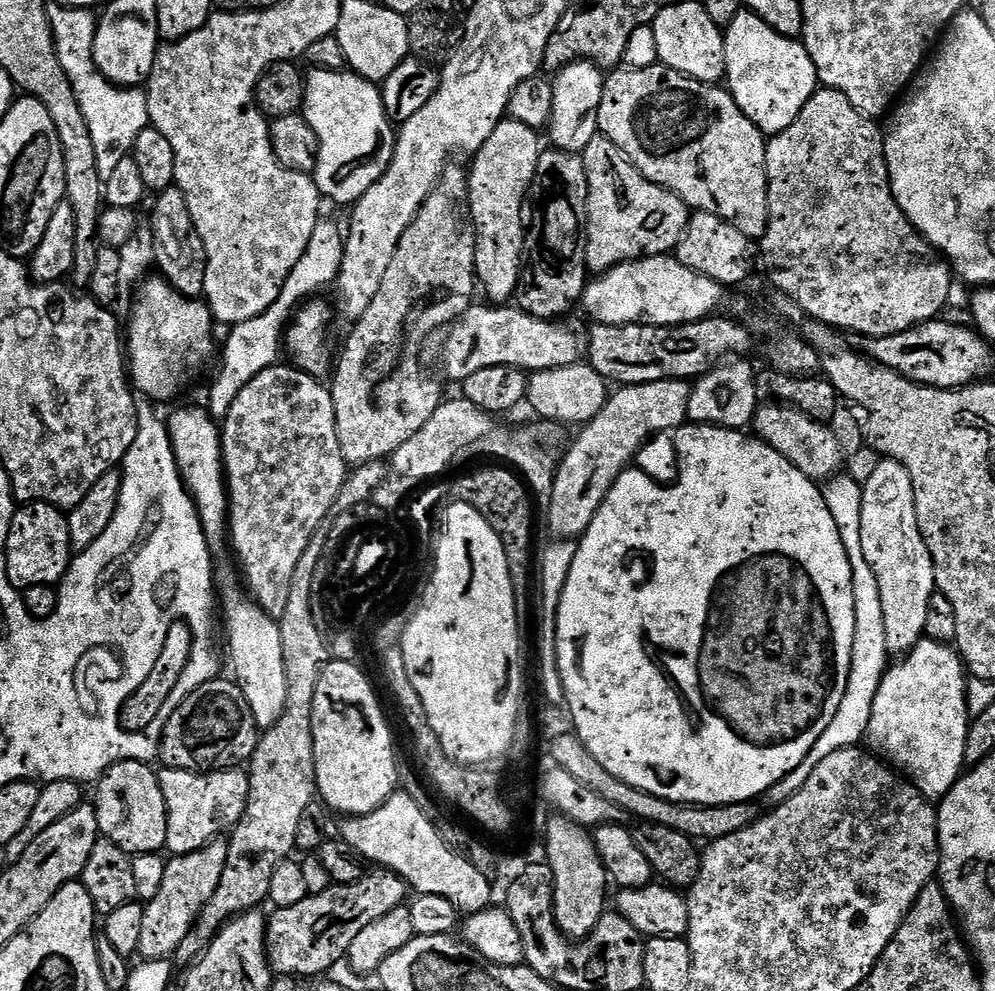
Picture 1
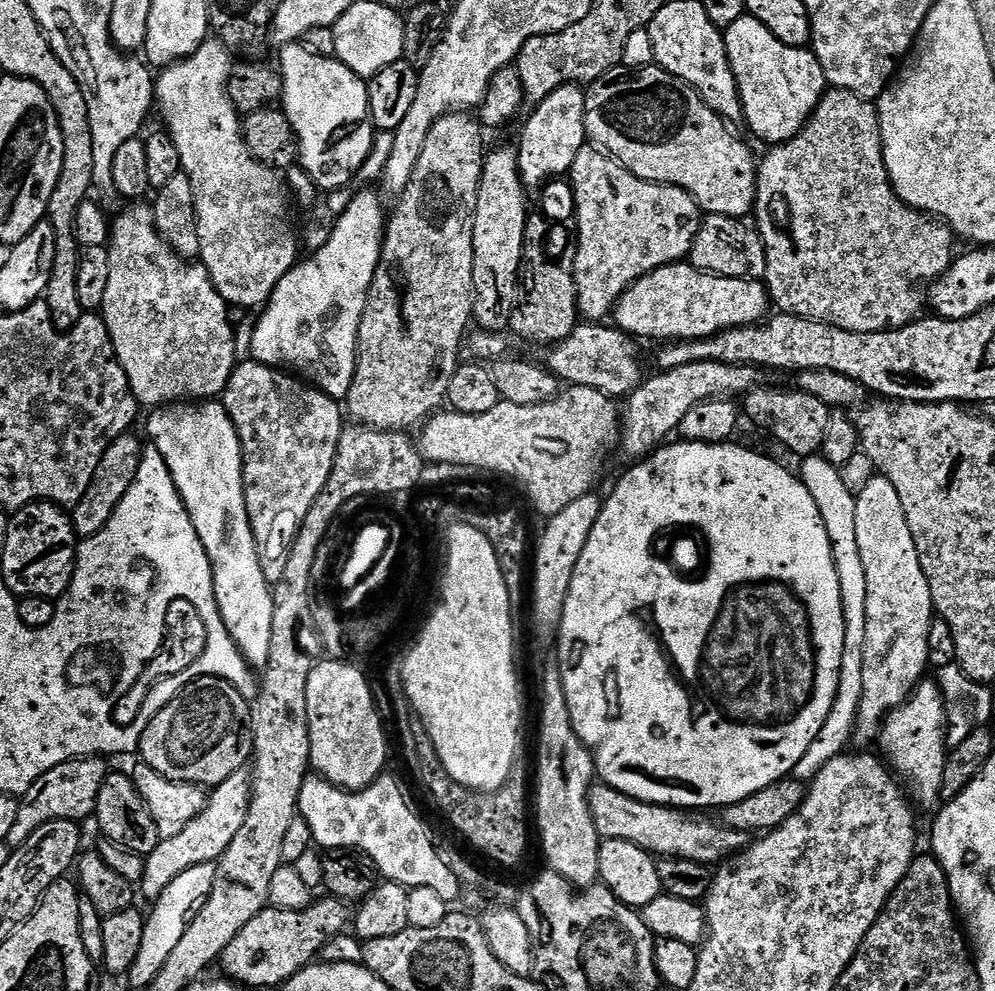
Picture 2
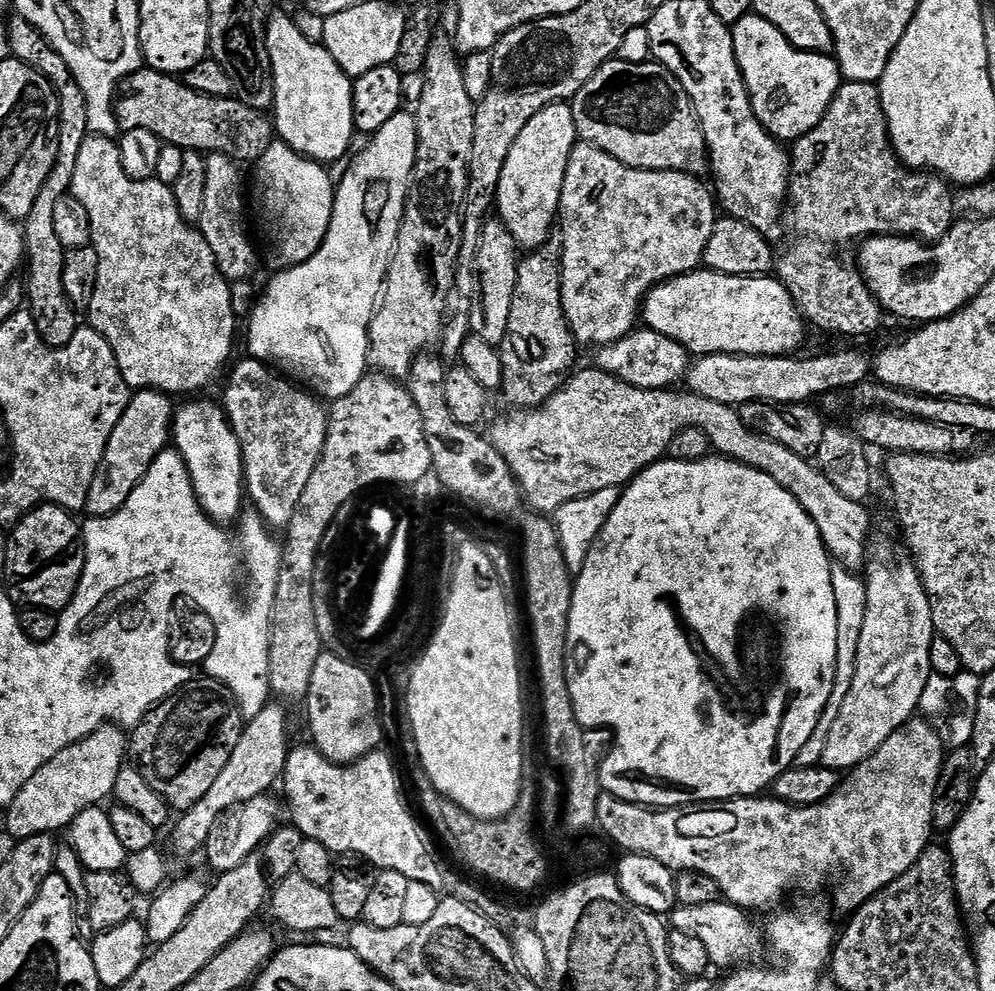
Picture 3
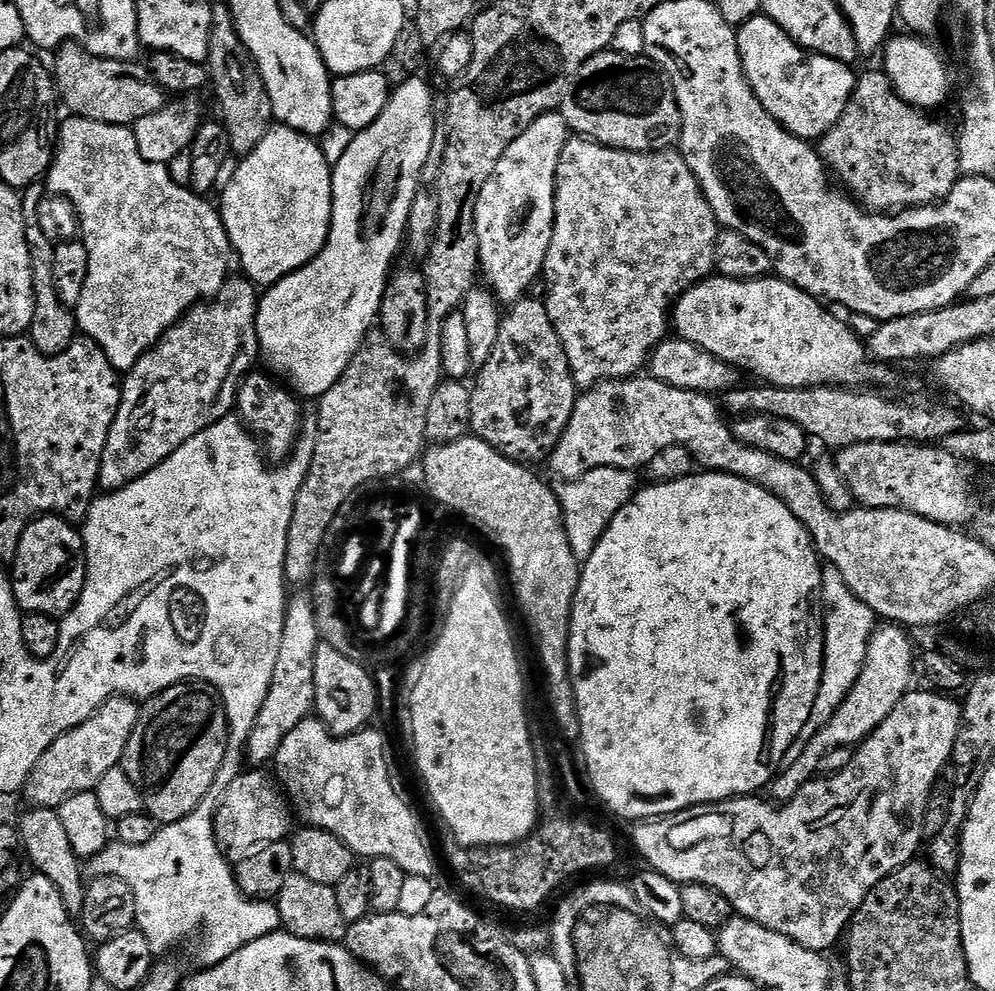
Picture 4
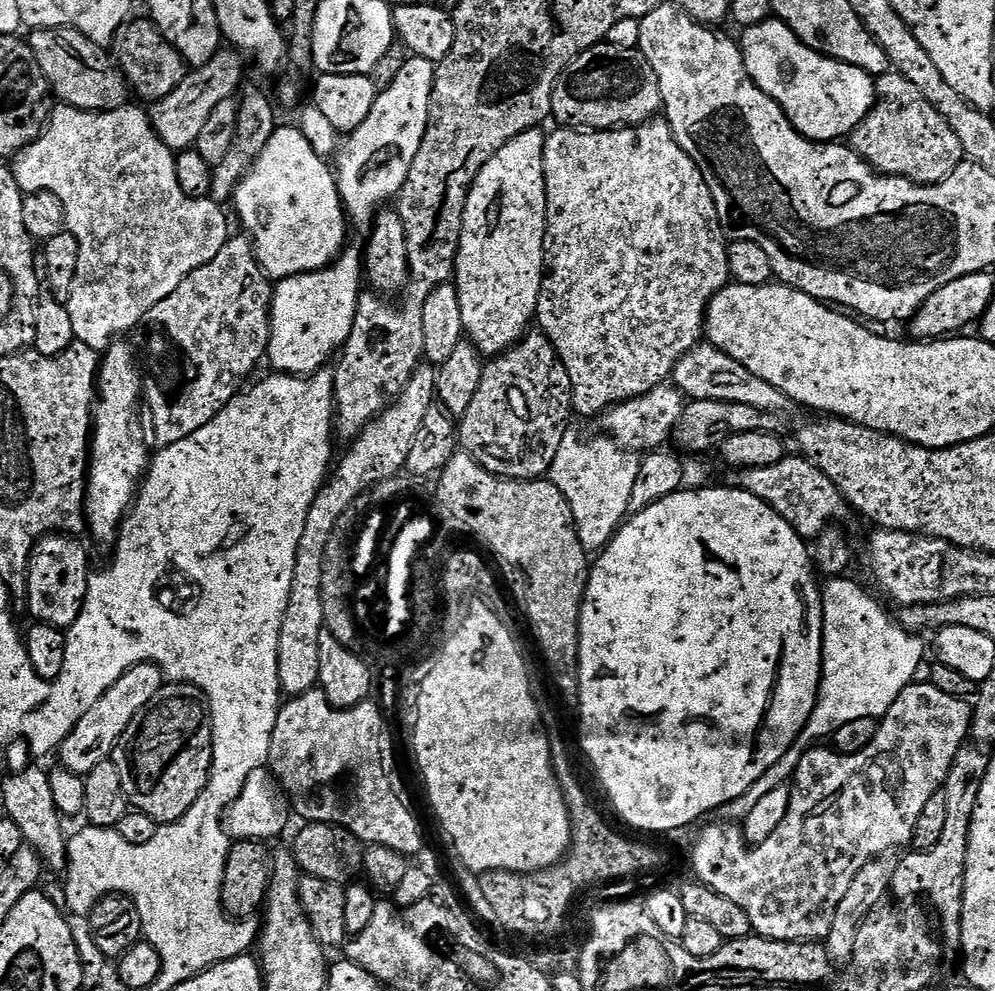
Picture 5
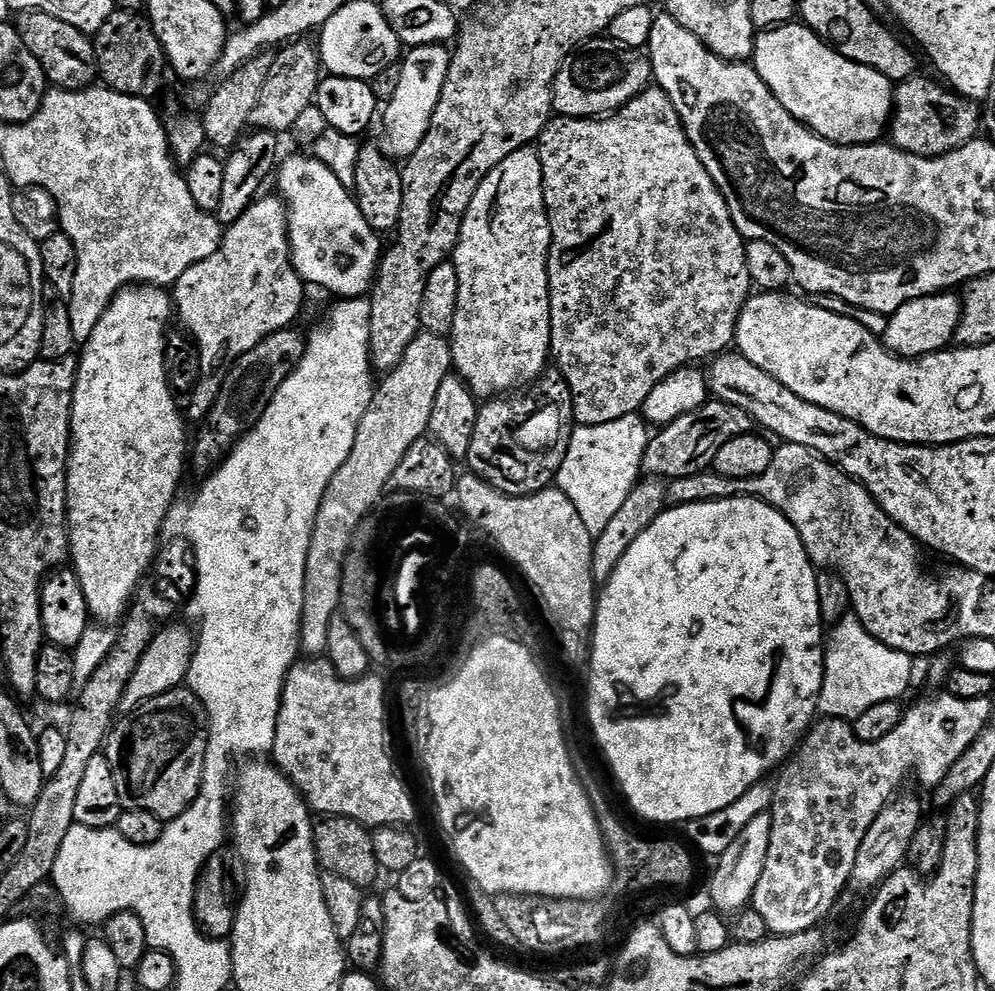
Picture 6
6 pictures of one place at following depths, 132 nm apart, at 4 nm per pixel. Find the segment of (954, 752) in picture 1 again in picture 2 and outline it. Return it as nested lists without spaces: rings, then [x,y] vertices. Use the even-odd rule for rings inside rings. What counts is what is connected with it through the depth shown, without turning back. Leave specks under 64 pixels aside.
[[[932,678],[921,680],[912,691],[912,695],[903,704],[899,704],[880,727],[879,751],[902,780],[904,775],[903,783],[910,789],[911,799],[919,807],[921,804],[924,808],[935,809],[941,803],[942,770],[946,755],[944,729],[944,699],[939,684]]]

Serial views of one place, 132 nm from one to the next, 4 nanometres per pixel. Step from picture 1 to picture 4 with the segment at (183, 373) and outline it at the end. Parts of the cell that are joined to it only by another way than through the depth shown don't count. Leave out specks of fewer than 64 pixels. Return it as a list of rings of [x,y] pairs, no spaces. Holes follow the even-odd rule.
[[[75,114],[67,117],[69,120],[59,125],[58,135],[54,140],[54,155],[52,166],[46,173],[46,188],[53,196],[64,196],[74,206],[76,217],[80,219],[80,232],[82,242],[90,254],[90,274],[86,274],[86,286],[82,289],[82,298],[75,306],[76,322],[79,331],[87,339],[93,340],[96,345],[106,354],[106,358],[116,371],[126,374],[146,354],[152,349],[168,329],[172,328],[179,320],[187,314],[194,305],[207,302],[217,296],[222,290],[222,286],[230,278],[228,267],[234,264],[234,253],[231,242],[228,241],[227,232],[224,229],[223,218],[220,216],[217,205],[212,204],[211,199],[192,191],[191,187],[180,188],[174,178],[170,178],[167,164],[155,164],[146,162],[138,150],[136,133],[131,127],[123,124],[107,124],[106,122],[94,122]]]

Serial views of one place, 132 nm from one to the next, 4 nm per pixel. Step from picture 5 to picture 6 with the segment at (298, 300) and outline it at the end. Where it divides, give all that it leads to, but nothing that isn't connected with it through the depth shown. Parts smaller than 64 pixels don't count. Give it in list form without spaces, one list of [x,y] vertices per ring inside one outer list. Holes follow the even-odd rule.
[[[427,44],[426,46],[418,46],[417,48],[408,48],[404,64],[399,65],[401,80],[398,82],[398,91],[394,93],[394,98],[386,101],[385,110],[382,112],[382,120],[384,116],[384,128],[388,131],[388,144],[391,155],[396,158],[407,158],[414,154],[414,150],[418,150],[418,146],[422,146],[422,138],[426,138],[428,127],[432,121],[432,115],[436,113],[436,107],[440,101],[442,94],[442,86],[446,82],[446,74],[450,70],[450,62],[452,61],[452,52],[442,44]],[[292,156],[288,159],[285,157],[276,172],[276,183],[277,182],[280,188],[278,190],[281,199],[284,200],[288,209],[288,236],[289,248],[292,254],[292,266],[299,274],[301,280],[310,286],[314,284],[326,288],[328,291],[334,293],[334,296],[343,299],[359,299],[360,297],[367,295],[371,291],[372,285],[375,283],[376,272],[380,265],[380,257],[383,253],[384,246],[381,246],[380,244],[380,240],[382,240],[381,235],[374,231],[366,218],[362,217],[361,208],[357,206],[355,195],[348,188],[342,186],[340,180],[336,178],[334,172],[332,172],[328,166],[318,161],[313,156],[307,156],[307,158],[304,156]]]

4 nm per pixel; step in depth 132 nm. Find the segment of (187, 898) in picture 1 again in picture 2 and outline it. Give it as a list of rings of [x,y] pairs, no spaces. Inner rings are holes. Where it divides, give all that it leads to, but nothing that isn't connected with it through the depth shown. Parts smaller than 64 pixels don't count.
[[[241,770],[230,774],[226,782],[217,784],[207,797],[202,814],[182,830],[175,838],[161,840],[156,849],[144,861],[144,878],[138,888],[141,893],[155,902],[160,895],[182,874],[182,870],[190,870],[190,866],[199,864],[216,864],[220,855],[234,842],[238,830],[242,830],[242,822],[246,822],[246,814],[252,801],[252,777],[247,771]],[[144,891],[144,892],[143,892]]]

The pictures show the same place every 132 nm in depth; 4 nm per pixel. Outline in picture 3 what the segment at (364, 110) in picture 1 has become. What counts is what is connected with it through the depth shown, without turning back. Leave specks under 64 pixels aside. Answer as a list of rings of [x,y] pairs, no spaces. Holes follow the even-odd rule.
[[[273,11],[268,17],[264,39],[270,54],[276,91],[274,132],[294,151],[311,160],[319,161],[324,166],[329,166],[343,156],[349,155],[351,140],[357,134],[352,101],[353,81],[340,69],[338,62],[334,62],[334,58],[324,49],[323,44],[310,42],[310,38],[303,36],[298,31],[298,26],[294,26],[292,16],[280,11]]]

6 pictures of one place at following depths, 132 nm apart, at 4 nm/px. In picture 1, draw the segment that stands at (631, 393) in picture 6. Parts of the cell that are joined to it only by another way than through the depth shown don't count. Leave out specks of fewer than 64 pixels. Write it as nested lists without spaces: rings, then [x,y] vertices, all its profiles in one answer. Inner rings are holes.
[[[593,136],[582,155],[588,183],[588,226],[584,245],[587,271],[599,274],[631,260],[671,253],[688,225],[688,205],[645,178],[605,136]]]

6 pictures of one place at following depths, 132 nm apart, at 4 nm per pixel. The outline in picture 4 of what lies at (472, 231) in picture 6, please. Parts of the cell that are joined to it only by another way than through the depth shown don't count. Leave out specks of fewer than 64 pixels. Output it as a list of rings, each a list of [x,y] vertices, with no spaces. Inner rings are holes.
[[[559,111],[547,112],[546,115],[540,116],[521,136],[514,138],[514,142],[510,142],[510,146],[506,150],[506,154],[502,154],[502,158],[498,162],[498,166],[494,170],[494,174],[490,174],[490,182],[486,182],[486,186],[482,186],[482,194],[476,203],[476,229],[478,230],[478,246],[480,247],[480,272],[482,280],[490,289],[493,296],[501,305],[511,306],[517,304],[518,301],[525,299],[529,295],[528,292],[532,288],[535,280],[541,279],[544,271],[544,263],[546,262],[546,254],[550,250],[550,238],[554,230],[554,214],[556,213],[556,171],[558,170],[558,162],[562,150],[568,145],[570,139],[570,129],[568,123],[564,121]]]

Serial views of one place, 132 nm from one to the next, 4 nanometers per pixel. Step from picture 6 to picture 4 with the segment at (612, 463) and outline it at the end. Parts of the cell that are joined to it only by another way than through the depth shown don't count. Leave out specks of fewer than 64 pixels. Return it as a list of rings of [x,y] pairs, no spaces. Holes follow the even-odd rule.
[[[595,468],[577,480],[565,480],[558,488],[560,505],[564,511],[566,534],[570,538],[570,550],[583,562],[594,554],[594,546],[610,526],[614,514],[632,501],[638,491],[637,473],[630,468]]]

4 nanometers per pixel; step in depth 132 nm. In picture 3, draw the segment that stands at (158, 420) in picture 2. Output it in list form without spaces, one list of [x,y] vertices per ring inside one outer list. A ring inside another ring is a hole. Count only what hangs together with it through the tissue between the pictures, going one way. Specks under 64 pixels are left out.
[[[192,398],[189,404],[184,404],[175,409],[172,417],[171,443],[175,451],[180,453],[184,460],[186,470],[190,474],[190,482],[194,486],[194,494],[198,502],[204,507],[204,512],[217,524],[227,525],[227,520],[246,504],[246,485],[244,483],[244,459],[238,438],[232,429],[232,423],[228,421],[228,415],[223,407],[212,400],[200,400],[204,398]]]

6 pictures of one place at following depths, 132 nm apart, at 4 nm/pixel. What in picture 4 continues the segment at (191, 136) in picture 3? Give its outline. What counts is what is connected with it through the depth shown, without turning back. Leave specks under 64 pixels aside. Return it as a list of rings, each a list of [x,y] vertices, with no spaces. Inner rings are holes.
[[[81,44],[60,45],[54,67],[54,83],[59,99],[69,113],[94,122],[135,126],[146,114],[154,114],[166,107],[166,93],[156,85],[156,79],[140,62],[103,60],[90,54]]]

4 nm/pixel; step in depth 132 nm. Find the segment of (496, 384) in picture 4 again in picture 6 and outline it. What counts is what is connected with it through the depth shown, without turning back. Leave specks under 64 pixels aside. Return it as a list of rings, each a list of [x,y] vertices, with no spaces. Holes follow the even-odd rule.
[[[558,370],[545,371],[536,381],[534,391],[540,399],[536,404],[536,416],[519,416],[508,398],[492,398],[481,407],[480,417],[474,426],[467,467],[472,467],[469,468],[471,475],[482,477],[491,488],[507,496],[529,496],[549,487],[555,481],[556,472],[562,466],[562,458],[566,458],[566,450],[570,446],[574,427],[572,392],[568,389],[568,383],[564,381],[564,375]]]

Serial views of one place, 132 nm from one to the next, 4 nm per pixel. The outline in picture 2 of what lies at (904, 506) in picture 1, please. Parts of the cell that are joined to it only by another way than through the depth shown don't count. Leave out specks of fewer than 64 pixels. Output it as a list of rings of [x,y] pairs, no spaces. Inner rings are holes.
[[[879,474],[873,475],[870,482],[866,482],[866,486],[862,491],[856,493],[856,509],[854,510],[854,534],[858,534],[858,554],[862,554],[862,566],[866,570],[866,642],[864,643],[864,654],[862,656],[862,698],[858,706],[858,714],[856,715],[856,726],[852,729],[851,743],[857,744],[855,747],[860,750],[867,749],[868,743],[875,741],[880,734],[880,727],[884,725],[884,720],[892,711],[903,704],[912,691],[916,689],[916,685],[925,679],[926,673],[929,671],[928,663],[928,639],[930,638],[930,626],[934,619],[934,609],[932,607],[932,595],[930,594],[930,586],[926,582],[926,574],[922,574],[922,562],[918,562],[918,550],[914,546],[914,534],[910,534],[910,526],[906,522],[906,510],[902,510],[902,502],[898,499],[898,490],[894,490],[893,483],[889,482],[886,477]]]

